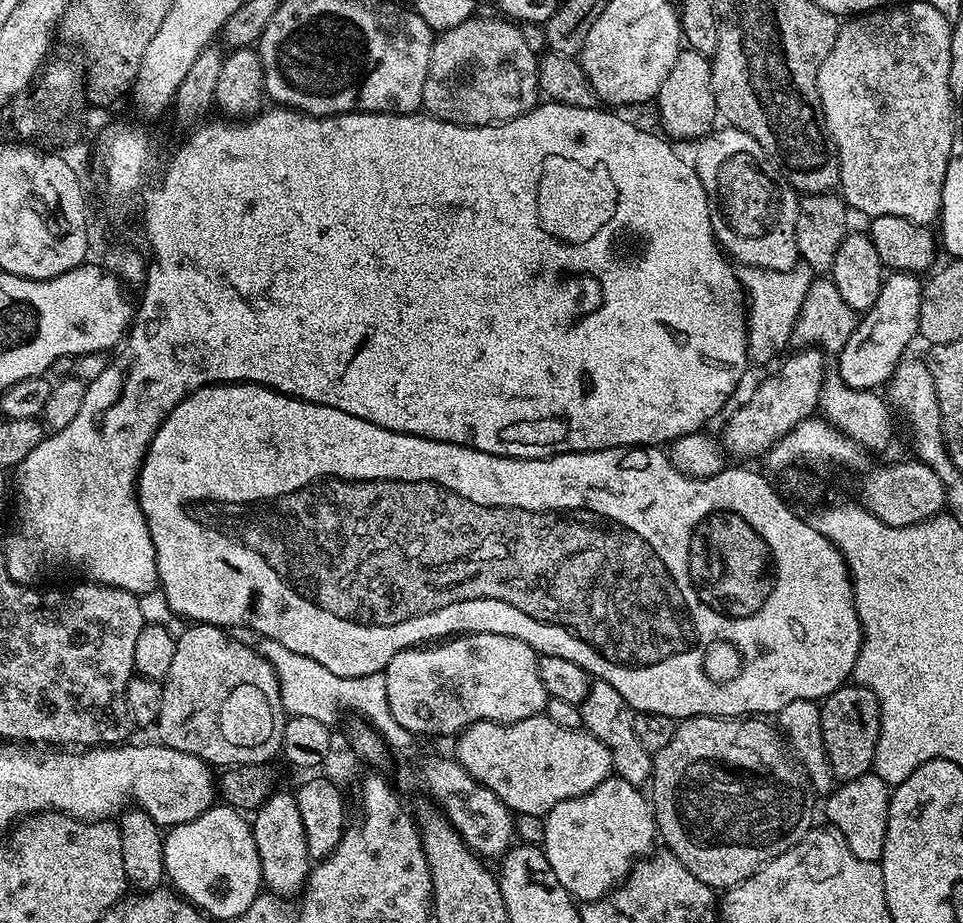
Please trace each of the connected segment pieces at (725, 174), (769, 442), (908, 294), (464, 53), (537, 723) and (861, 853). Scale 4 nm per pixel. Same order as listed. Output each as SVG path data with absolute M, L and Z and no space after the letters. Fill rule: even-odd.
M731 126L717 127L703 137L695 148L694 167L696 176L708 195L712 235L715 236L716 243L733 261L741 260L739 263L749 268L783 272L795 268L800 260L800 251L796 245L796 219L800 205L798 193L784 179L784 173L768 157L766 150L762 150L762 146L758 146L758 142L750 138L750 134Z
M801 347L793 351L793 356L777 370L773 376L768 376L748 396L748 401L733 414L724 428L722 443L724 451L732 456L760 456L763 457L790 430L794 430L802 421L809 419L820 407L820 396L826 379L824 372L825 353L817 347Z
M892 272L885 275L878 302L859 317L856 329L850 334L843 349L838 352L838 377L846 386L876 390L887 385L900 361L905 359L912 339L920 331L920 290L922 284L913 273ZM917 280L917 281L916 281Z
M504 18L476 19L463 20L458 26L441 31L435 37L422 105L427 115L451 124L465 124L467 128L479 128L481 124L499 124L528 112L538 103L540 86L538 56L530 52L530 46L526 46L526 38L522 38L519 27Z
M547 714L522 718L513 724L489 720L474 722L455 737L454 743L454 759L462 765L466 774L482 782L486 790L494 790L509 812L522 816L544 816L551 808L558 806L558 802L578 798L613 775L610 750L606 750L598 738L585 732L583 727L558 726L558 722L551 720Z
M875 771L867 772L862 778L837 783L827 793L828 805L824 808L828 815L827 823L836 828L842 838L846 838L846 846L850 846L854 858L862 858L862 862L877 862L880 859L886 842L889 795L890 785Z

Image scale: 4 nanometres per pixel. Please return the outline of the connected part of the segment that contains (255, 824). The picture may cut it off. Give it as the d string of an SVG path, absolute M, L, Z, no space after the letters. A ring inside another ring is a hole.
M273 791L261 808L251 817L254 842L258 846L260 878L263 887L274 896L299 897L304 891L310 871L310 857L306 850L306 830L302 830L302 814L298 814L298 802L291 791Z

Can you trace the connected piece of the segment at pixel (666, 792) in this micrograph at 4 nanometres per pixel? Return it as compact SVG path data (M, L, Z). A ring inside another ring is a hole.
M690 716L677 723L674 738L652 757L650 803L659 839L694 878L714 890L738 886L763 864L790 850L814 826L814 793L808 775L794 759L779 727L764 720L767 719Z

